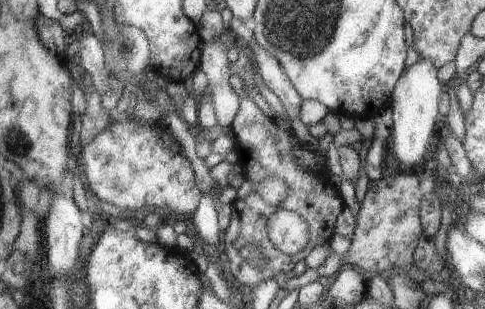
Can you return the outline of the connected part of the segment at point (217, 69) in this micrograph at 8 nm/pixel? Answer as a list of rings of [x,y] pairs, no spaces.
[[[222,38],[204,44],[197,69],[202,70],[207,77],[207,91],[216,115],[216,123],[220,127],[229,128],[239,102],[228,84],[231,61],[226,48],[228,49],[229,45]]]

